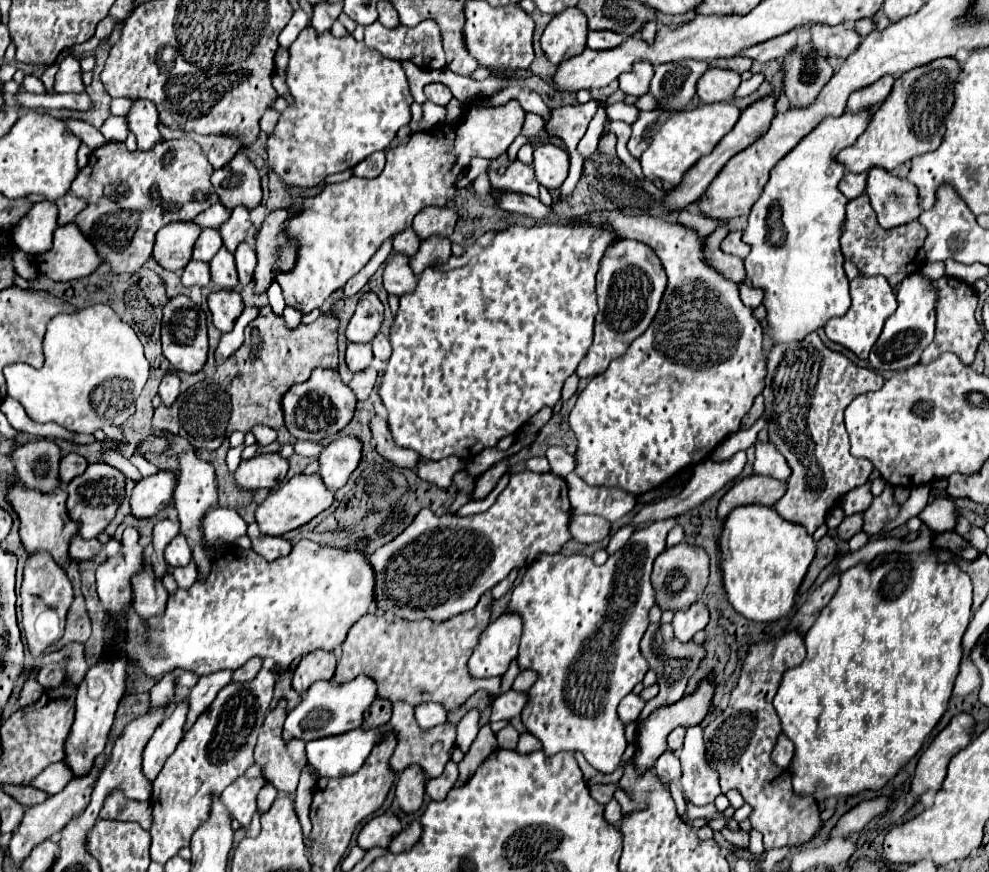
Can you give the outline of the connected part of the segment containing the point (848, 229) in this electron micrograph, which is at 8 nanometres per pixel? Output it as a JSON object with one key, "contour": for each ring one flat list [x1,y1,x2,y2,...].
{"contour":[[861,194,859,198,847,204,845,230,841,234,841,252,845,254,845,260,855,262,861,274,865,276,879,274,879,276,885,276,891,286,897,286,905,276,921,268,913,264,921,262,925,238,927,238,927,230,919,222,911,222,911,226,899,226,893,230,881,230,881,226,877,226,873,208,869,206,867,194]]}

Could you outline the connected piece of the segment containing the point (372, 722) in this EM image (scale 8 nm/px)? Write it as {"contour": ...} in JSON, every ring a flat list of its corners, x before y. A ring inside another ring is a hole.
{"contour":[[375,700,363,714,363,730,371,730,371,726,381,726,391,718,391,704,385,700]]}

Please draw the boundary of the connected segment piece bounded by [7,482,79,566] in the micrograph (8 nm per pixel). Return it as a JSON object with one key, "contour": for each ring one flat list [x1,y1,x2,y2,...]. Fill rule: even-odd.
{"contour":[[19,482,9,486,7,490,7,502,13,506,15,514,19,516,19,536,21,542,25,546,27,552,39,552,45,550,49,552,55,562,59,566,65,566,71,562,69,558,69,542,71,538,77,534,77,522,73,522,67,514,65,502,67,502,67,494,65,494,65,486,59,486,53,494,41,494,39,490,29,490,25,486,21,486]]}

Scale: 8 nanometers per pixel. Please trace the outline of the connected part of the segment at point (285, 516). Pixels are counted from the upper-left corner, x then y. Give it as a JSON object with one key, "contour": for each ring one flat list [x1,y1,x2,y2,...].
{"contour":[[317,474,311,476,295,476,289,482,285,482,279,488,273,488,269,496,259,504,255,510,255,520,259,524,259,530,267,536,283,536,285,532,291,532,303,524,307,524,311,518,321,514,325,508,333,504,333,492,325,488,321,478]]}

